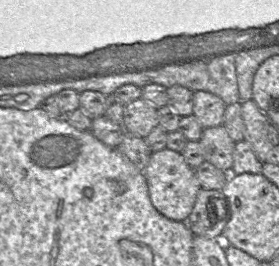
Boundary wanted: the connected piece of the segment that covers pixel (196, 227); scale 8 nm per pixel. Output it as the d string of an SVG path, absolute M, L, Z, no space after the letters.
M201 188L197 194L196 201L191 214L189 215L186 224L194 234L194 236L199 236L207 239L222 239L222 233L226 225L226 217L222 218L220 221L216 221L216 218L212 217L208 213L208 200L210 198L218 198L220 202L227 208L227 215L229 211L229 203L223 194L222 190L210 190Z

